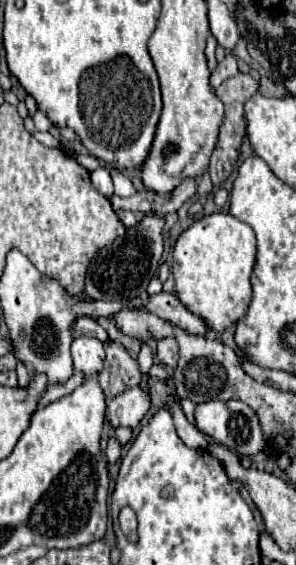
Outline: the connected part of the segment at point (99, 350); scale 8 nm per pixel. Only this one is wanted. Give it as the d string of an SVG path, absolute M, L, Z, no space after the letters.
M77 337L71 345L71 355L73 355L73 363L75 369L83 371L85 375L95 377L101 369L103 369L103 361L105 361L105 347L99 339L93 337Z

